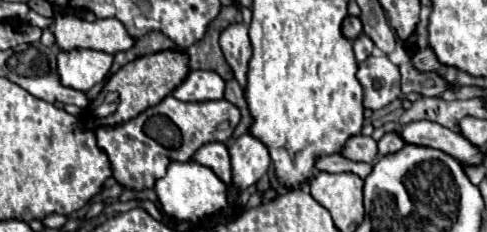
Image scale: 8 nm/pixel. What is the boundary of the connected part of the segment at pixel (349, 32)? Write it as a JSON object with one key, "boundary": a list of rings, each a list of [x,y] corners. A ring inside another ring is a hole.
{"boundary":[[[347,17],[343,21],[343,35],[351,41],[355,41],[359,35],[363,33],[363,25],[361,25],[361,19],[359,17]]]}

